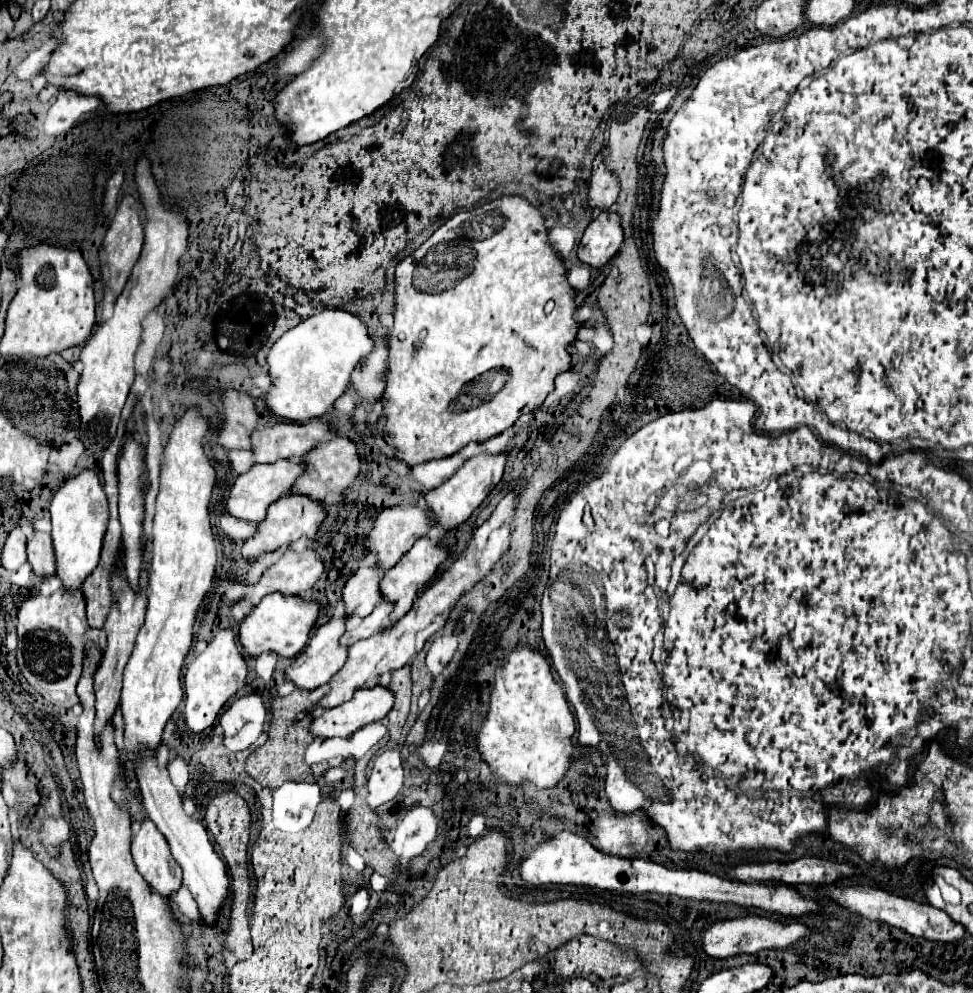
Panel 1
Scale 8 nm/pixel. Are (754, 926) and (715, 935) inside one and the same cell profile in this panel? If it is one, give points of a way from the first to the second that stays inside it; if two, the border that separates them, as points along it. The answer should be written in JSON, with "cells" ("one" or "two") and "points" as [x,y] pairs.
{"cells":"one","points":[[735,932]]}

